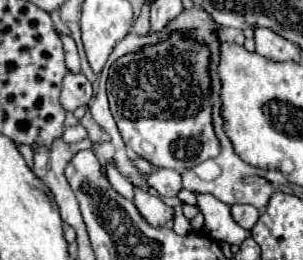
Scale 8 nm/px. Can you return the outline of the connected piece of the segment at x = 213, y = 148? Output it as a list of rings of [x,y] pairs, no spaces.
[[[171,32],[167,40],[147,44],[139,52],[117,58],[109,68],[107,96],[111,114],[125,140],[125,146],[149,160],[159,168],[175,168],[179,172],[201,164],[207,158],[215,158],[221,152],[221,144],[213,130],[211,118],[211,76],[209,76],[211,52],[207,44],[197,42],[187,32]]]

